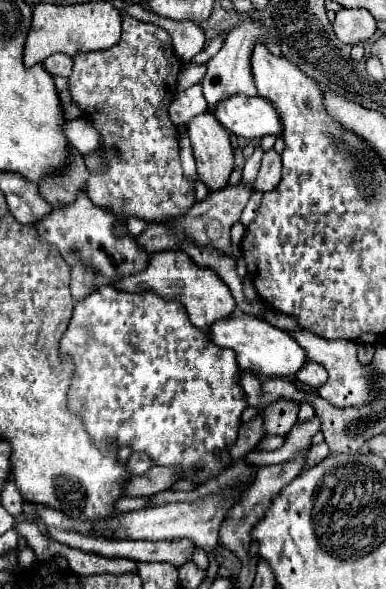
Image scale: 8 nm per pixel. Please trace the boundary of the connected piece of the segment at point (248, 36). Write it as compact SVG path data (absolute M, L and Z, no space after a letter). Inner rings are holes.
M247 16L245 20L241 20L227 34L227 38L223 42L223 48L213 58L209 58L209 62L207 62L207 74L201 80L203 96L205 96L207 104L209 104L209 108L213 104L217 104L217 100L223 100L225 96L245 94L245 96L253 97L258 95L255 82L253 82L253 72L251 72L251 54L253 54L253 48L257 44L263 44L271 54L279 54L279 48L277 48L275 42L271 42L267 28L259 20L253 20L251 16Z

